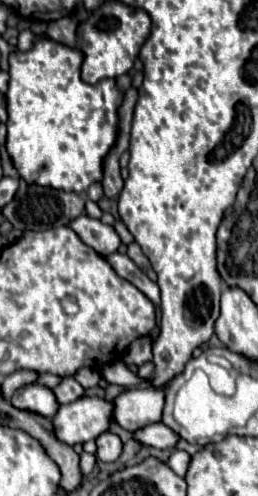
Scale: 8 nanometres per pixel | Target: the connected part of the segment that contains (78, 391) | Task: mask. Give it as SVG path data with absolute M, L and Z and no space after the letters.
M64 378L62 384L54 388L54 394L60 404L70 404L70 402L84 396L84 388L74 378Z

